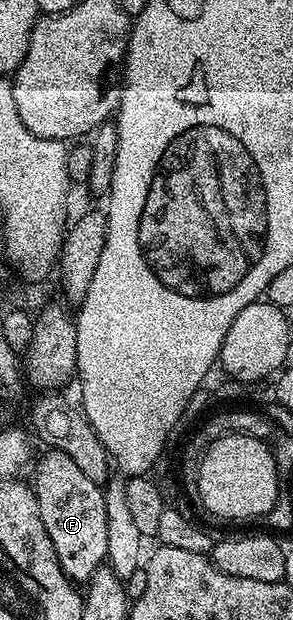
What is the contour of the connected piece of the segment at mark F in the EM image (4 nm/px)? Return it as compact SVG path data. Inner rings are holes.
M59 450L45 451L47 452L40 461L38 458L33 469L37 509L41 513L41 521L45 521L45 533L49 533L49 541L53 541L53 549L57 553L61 569L72 583L83 585L91 580L97 568L104 566L107 558L106 521L109 512L107 499L103 496L104 488L85 477L72 457Z

